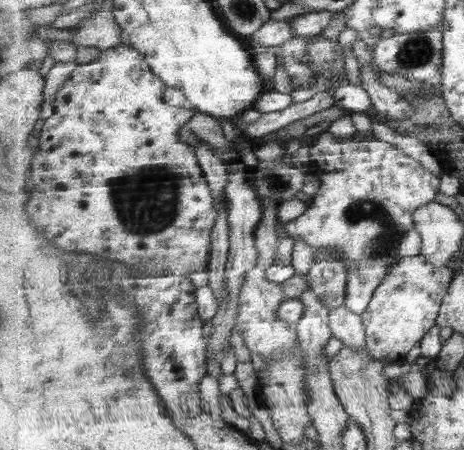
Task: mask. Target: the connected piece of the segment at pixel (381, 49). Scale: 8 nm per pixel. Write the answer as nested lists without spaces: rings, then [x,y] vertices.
[[[442,24],[427,31],[397,34],[390,38],[380,38],[373,46],[374,61],[377,68],[390,75],[401,75],[412,81],[431,85],[442,82],[444,61],[444,31]]]

